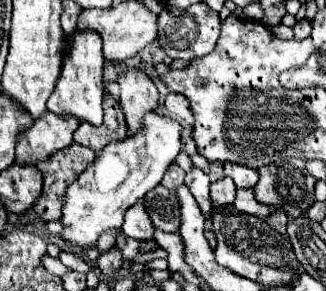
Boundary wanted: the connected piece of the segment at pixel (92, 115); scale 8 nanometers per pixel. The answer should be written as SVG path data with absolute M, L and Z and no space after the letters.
M93 31L85 33L73 33L73 39L69 43L69 51L65 53L65 63L61 67L61 75L57 81L55 91L51 93L47 107L51 113L57 115L69 115L83 123L101 125L103 121L103 55L101 55L101 37Z

